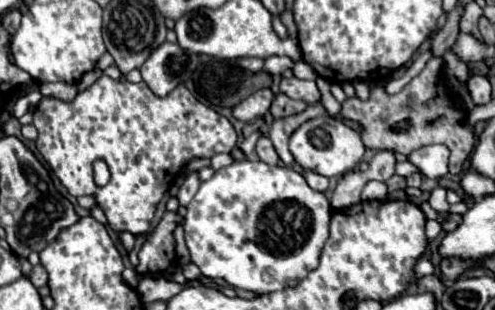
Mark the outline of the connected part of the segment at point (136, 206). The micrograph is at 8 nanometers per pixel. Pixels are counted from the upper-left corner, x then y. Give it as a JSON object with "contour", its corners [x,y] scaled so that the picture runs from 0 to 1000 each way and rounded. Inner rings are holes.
{"contour":[[[206,242],[174,294],[162,294],[145,326],[125,326],[109,313],[85,313],[69,358],[69,397],[77,416],[73,481],[101,532],[121,590],[137,610],[141,629],[186,629],[194,661],[214,687],[218,732],[230,752],[259,745],[267,758],[291,758],[303,745],[303,713],[311,700],[315,661],[339,603],[352,590],[360,552],[392,506],[432,506],[440,494],[465,494],[481,461],[481,429],[469,397],[408,339],[392,306],[372,281],[347,287],[335,313],[311,306],[291,261],[234,261],[218,242]],[[210,513],[222,539],[222,584],[210,603],[194,603],[186,577],[186,526]]]}

